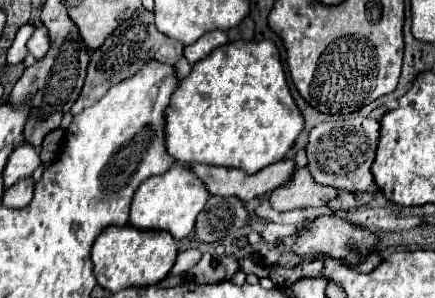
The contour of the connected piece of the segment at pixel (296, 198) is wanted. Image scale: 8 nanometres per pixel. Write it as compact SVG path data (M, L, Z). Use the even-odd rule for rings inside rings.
M297 169L285 185L273 189L269 203L277 211L287 211L297 207L305 209L305 207L327 205L327 201L333 199L335 195L339 195L335 187L313 183L313 177L309 175L307 169Z

